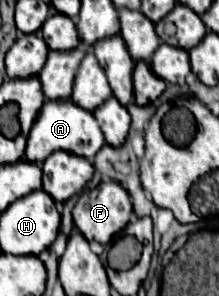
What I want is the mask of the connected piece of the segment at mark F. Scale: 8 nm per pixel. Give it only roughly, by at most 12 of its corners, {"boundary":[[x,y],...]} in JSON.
{"boundary":[[114,180],[84,190],[74,224],[108,244],[132,214],[128,192]]}

